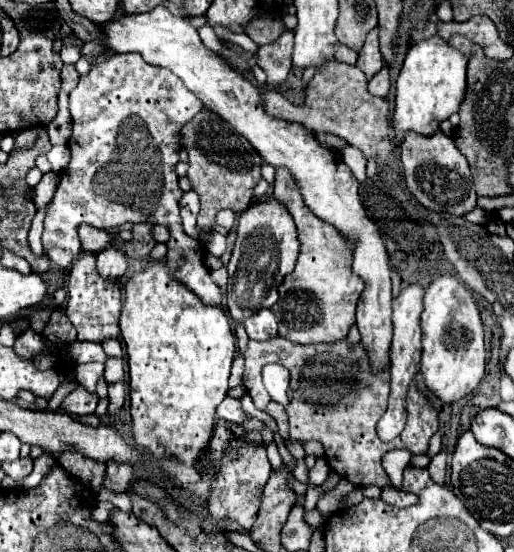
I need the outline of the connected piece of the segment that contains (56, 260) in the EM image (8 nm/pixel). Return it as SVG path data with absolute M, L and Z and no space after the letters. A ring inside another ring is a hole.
M114 54L106 60L92 64L92 70L80 78L78 86L70 92L70 114L72 114L72 138L68 148L72 152L70 164L60 174L58 190L48 204L44 218L42 244L44 254L50 258L52 268L66 270L80 252L78 226L90 224L94 228L110 228L110 222L152 222L170 228L166 264L176 280L190 286L206 304L222 306L220 288L210 278L210 268L204 264L206 250L198 240L190 238L182 230L178 200L182 190L178 188L178 176L174 166L178 164L178 132L180 128L204 108L204 104L178 80L170 70L148 64L140 54Z

